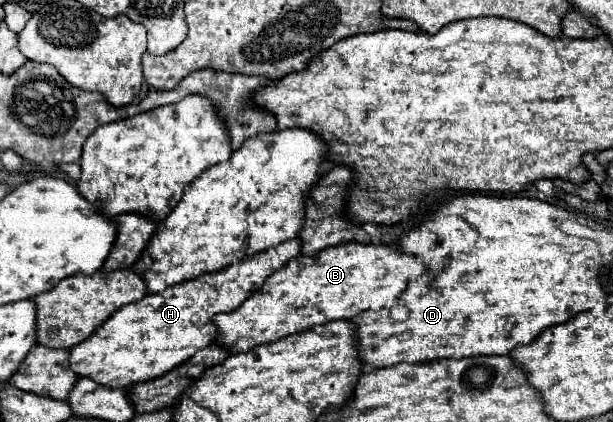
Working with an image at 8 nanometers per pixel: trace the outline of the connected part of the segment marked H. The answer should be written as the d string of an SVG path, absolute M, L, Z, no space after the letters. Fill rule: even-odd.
M300 239L284 241L218 273L204 273L192 281L172 285L164 293L152 293L132 305L120 307L86 341L70 349L66 367L80 377L90 377L112 389L124 389L172 371L214 341L216 331L210 325L214 315L240 307L276 269L300 255L300 245Z

